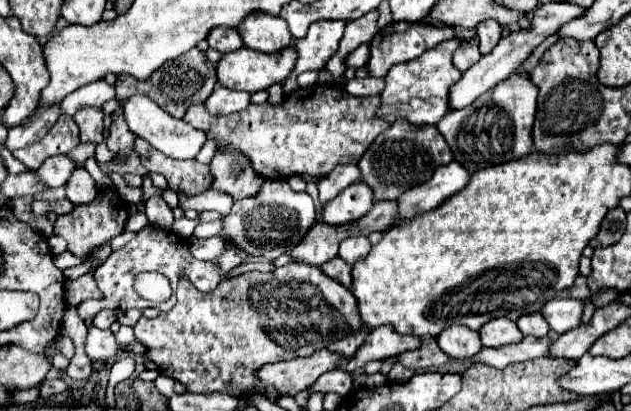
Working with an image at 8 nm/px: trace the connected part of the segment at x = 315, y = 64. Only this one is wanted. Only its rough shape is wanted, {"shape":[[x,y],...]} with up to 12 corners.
{"shape":[[317,21],[295,41],[297,65],[285,79],[285,95],[297,75],[321,71],[337,51],[343,21]]}

